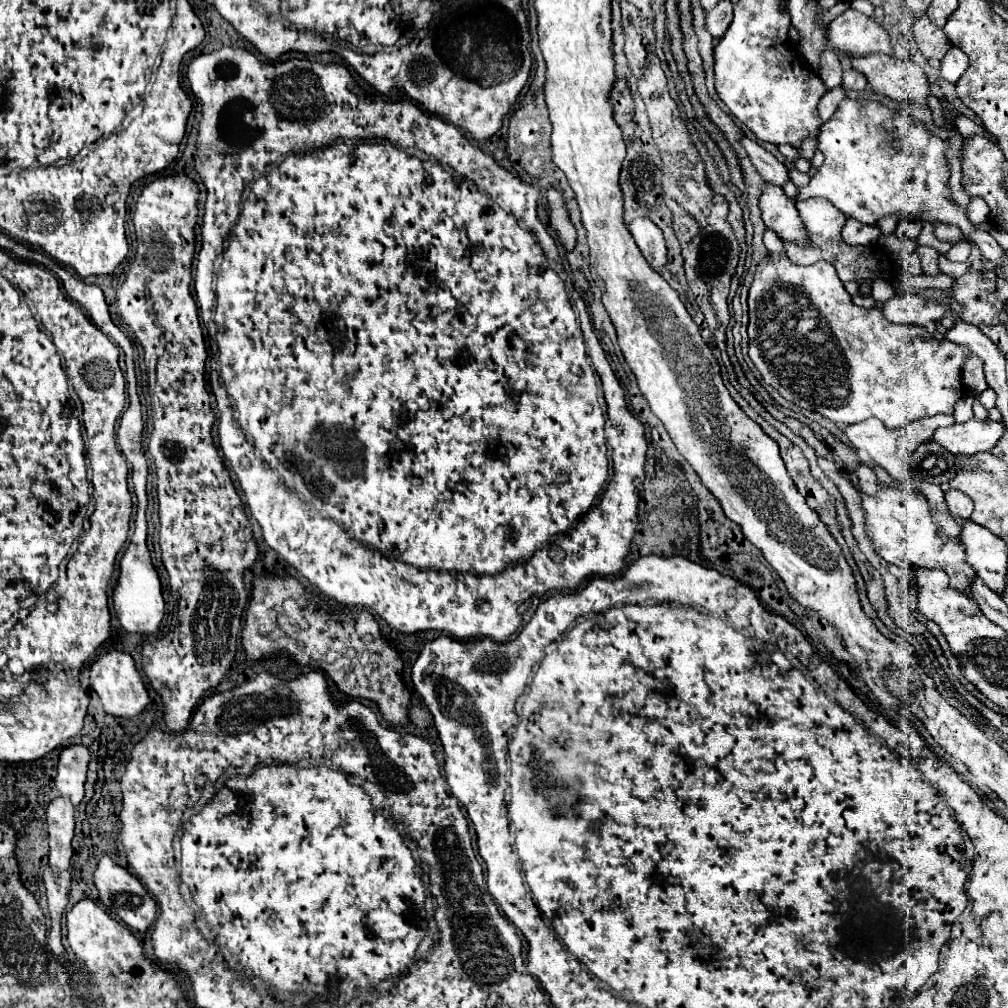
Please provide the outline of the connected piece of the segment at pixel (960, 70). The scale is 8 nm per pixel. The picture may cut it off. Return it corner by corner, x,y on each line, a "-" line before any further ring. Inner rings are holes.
952,46
946,52
946,56
942,58
942,68
940,68
942,78
948,80
948,82
956,82
964,74
966,68
968,68
968,56
960,48

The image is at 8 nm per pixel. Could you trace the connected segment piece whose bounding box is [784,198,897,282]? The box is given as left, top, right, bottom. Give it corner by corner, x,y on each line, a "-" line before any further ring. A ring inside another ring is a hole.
808,198
808,200
800,200
796,202
796,210
804,222
804,226
808,228
808,236
812,240
812,246
808,248
800,248
800,246
794,246
794,244
784,244
786,246
786,252
788,252
788,258
794,262
794,264
800,264
800,266
808,266
808,264
816,264
820,260
826,260
828,264
832,264
838,272
838,278
842,282
858,282
858,280
894,280
897,275
895,264
893,263
892,272
892,260
890,256
884,252
880,246
848,246
844,244
842,236
840,236
840,230
842,226
846,224
846,216
836,208
832,206
828,200
824,198

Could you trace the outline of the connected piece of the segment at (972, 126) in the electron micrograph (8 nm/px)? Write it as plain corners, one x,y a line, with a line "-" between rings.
958,116
958,118
956,118
956,130
958,130
964,138
968,138
968,136
972,136
972,134
984,134
984,128
982,128
980,124
976,124
974,120
966,118
966,116

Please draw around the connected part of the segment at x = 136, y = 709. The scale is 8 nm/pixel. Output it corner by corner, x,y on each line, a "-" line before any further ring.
120,650
106,652
92,664
90,684
92,684
94,692
100,696
102,704
104,704
104,710
112,716
118,716
118,718
132,718
132,716
140,714
146,708
146,704
150,702
146,684
140,676
132,656
126,654
126,652
120,652

